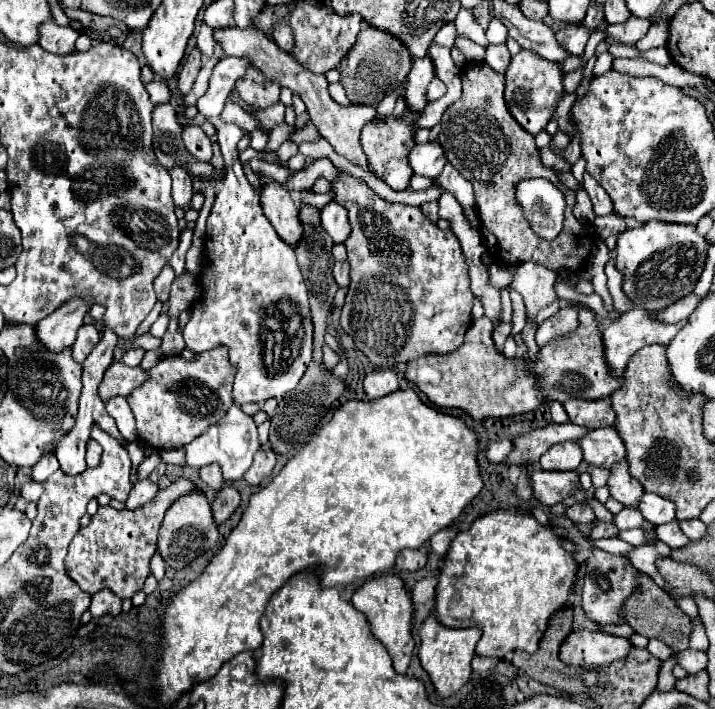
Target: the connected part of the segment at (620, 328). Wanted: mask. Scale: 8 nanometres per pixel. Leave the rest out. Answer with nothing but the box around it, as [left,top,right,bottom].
[602,308,686,372]

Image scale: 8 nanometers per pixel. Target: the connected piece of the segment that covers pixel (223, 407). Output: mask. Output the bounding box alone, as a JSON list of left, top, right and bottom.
[128,348,234,452]

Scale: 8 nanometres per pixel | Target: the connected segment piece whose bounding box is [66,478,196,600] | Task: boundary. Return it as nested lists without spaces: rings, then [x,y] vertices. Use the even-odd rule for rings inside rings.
[[[178,478],[168,488],[160,490],[152,502],[138,510],[116,510],[112,506],[100,506],[96,516],[92,516],[90,526],[80,528],[68,548],[66,570],[70,578],[74,578],[78,586],[88,594],[94,594],[102,588],[110,588],[122,600],[132,598],[134,592],[142,590],[144,580],[150,574],[150,558],[156,552],[158,530],[166,508],[170,508],[172,502],[180,496],[194,490],[196,484],[192,480]]]

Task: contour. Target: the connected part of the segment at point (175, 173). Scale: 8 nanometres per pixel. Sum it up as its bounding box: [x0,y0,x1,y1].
[170,168,194,212]

